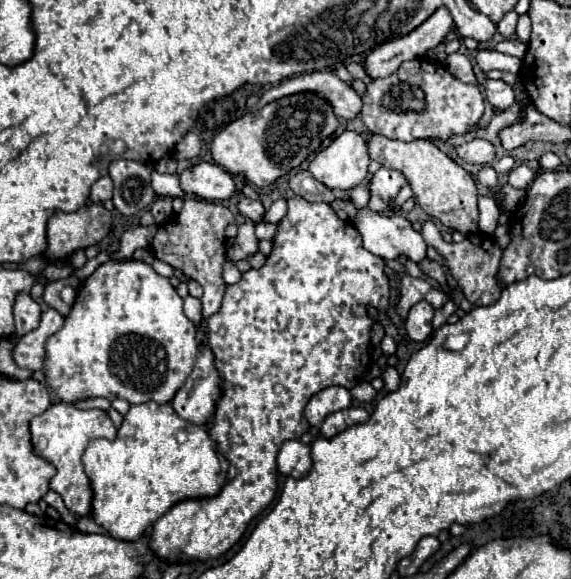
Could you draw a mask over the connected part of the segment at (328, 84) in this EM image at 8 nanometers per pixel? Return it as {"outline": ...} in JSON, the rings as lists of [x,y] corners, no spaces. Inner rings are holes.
{"outline":[[[312,72],[312,74],[302,74],[296,78],[288,78],[282,84],[270,88],[258,104],[249,109],[249,112],[255,112],[282,96],[290,96],[294,92],[318,92],[320,96],[326,96],[330,100],[336,116],[352,120],[360,114],[362,110],[362,98],[352,90],[352,86],[344,84],[336,74],[332,72]]]}

